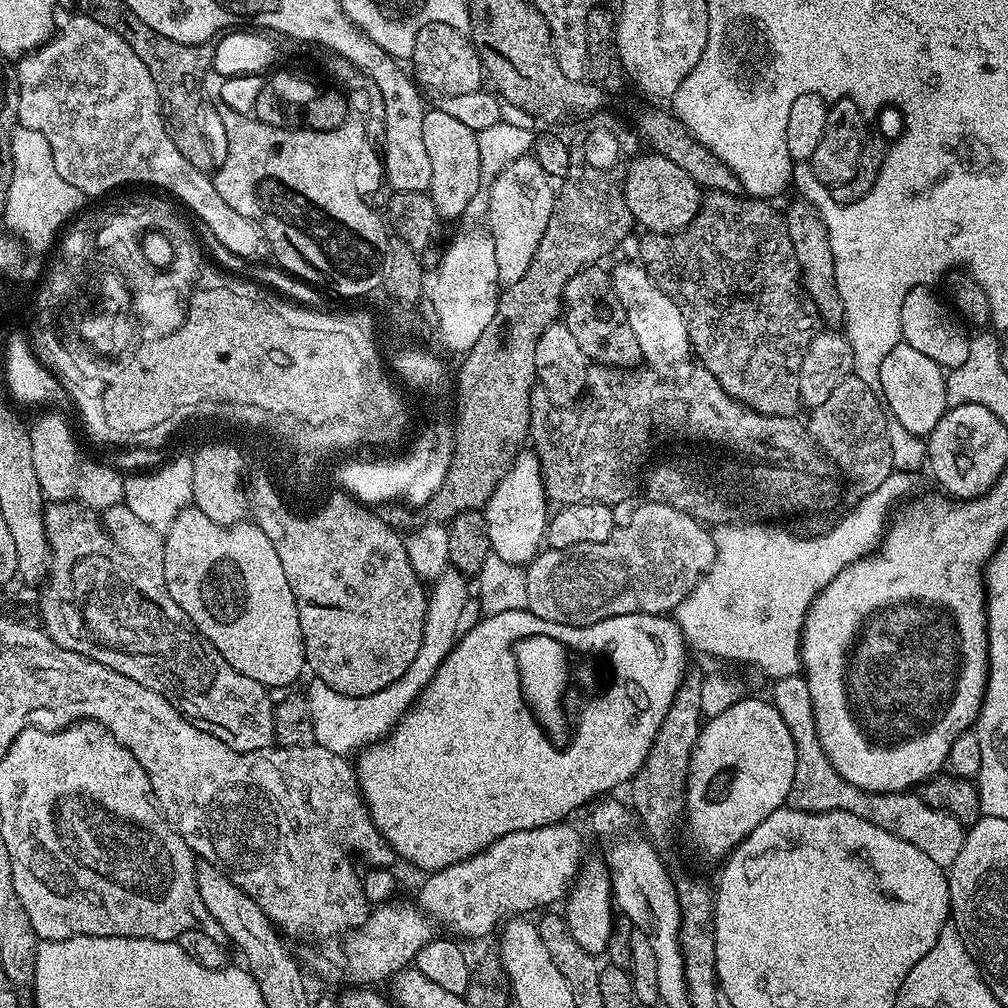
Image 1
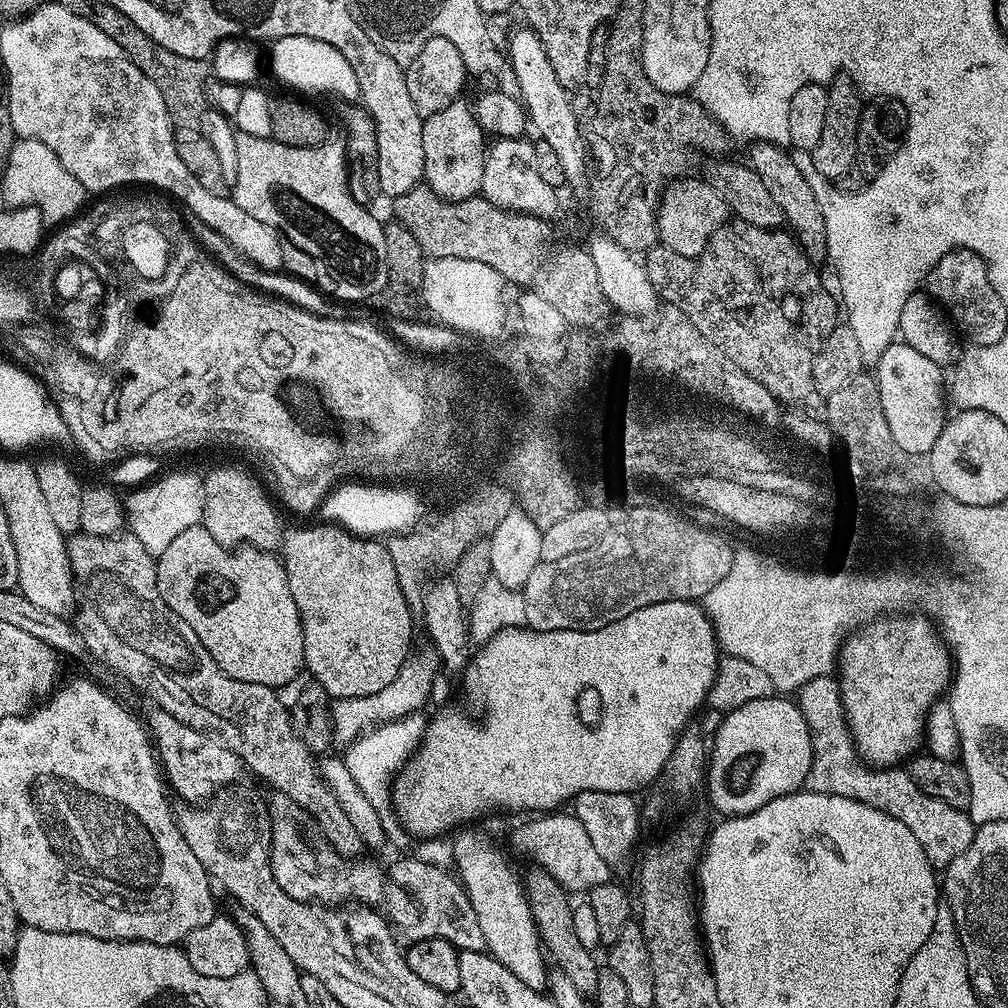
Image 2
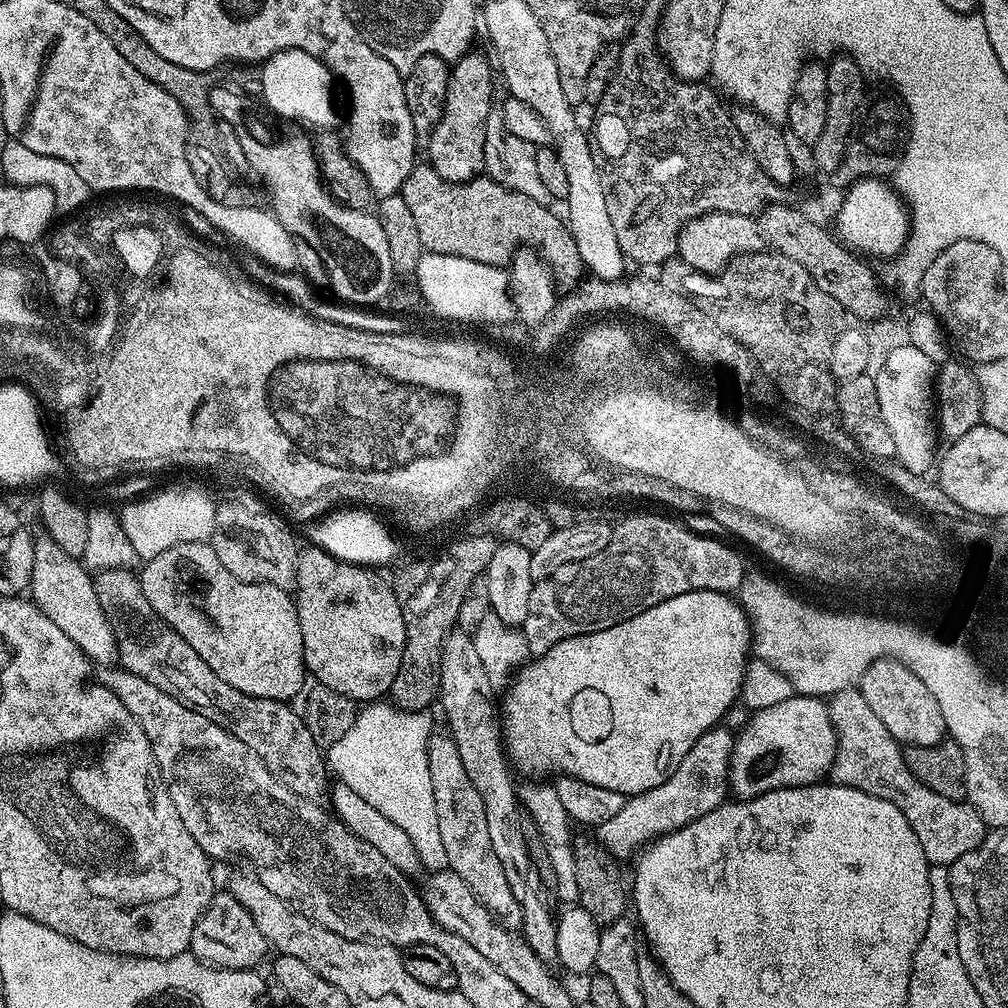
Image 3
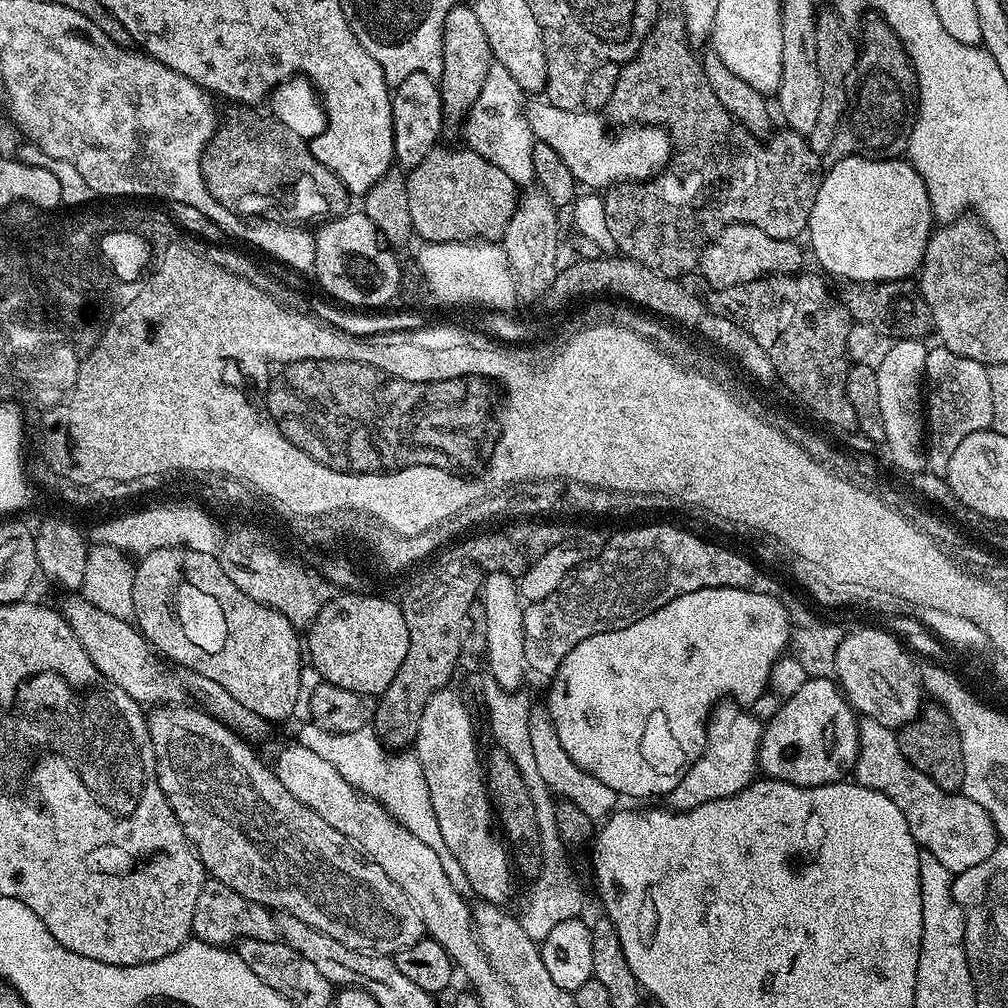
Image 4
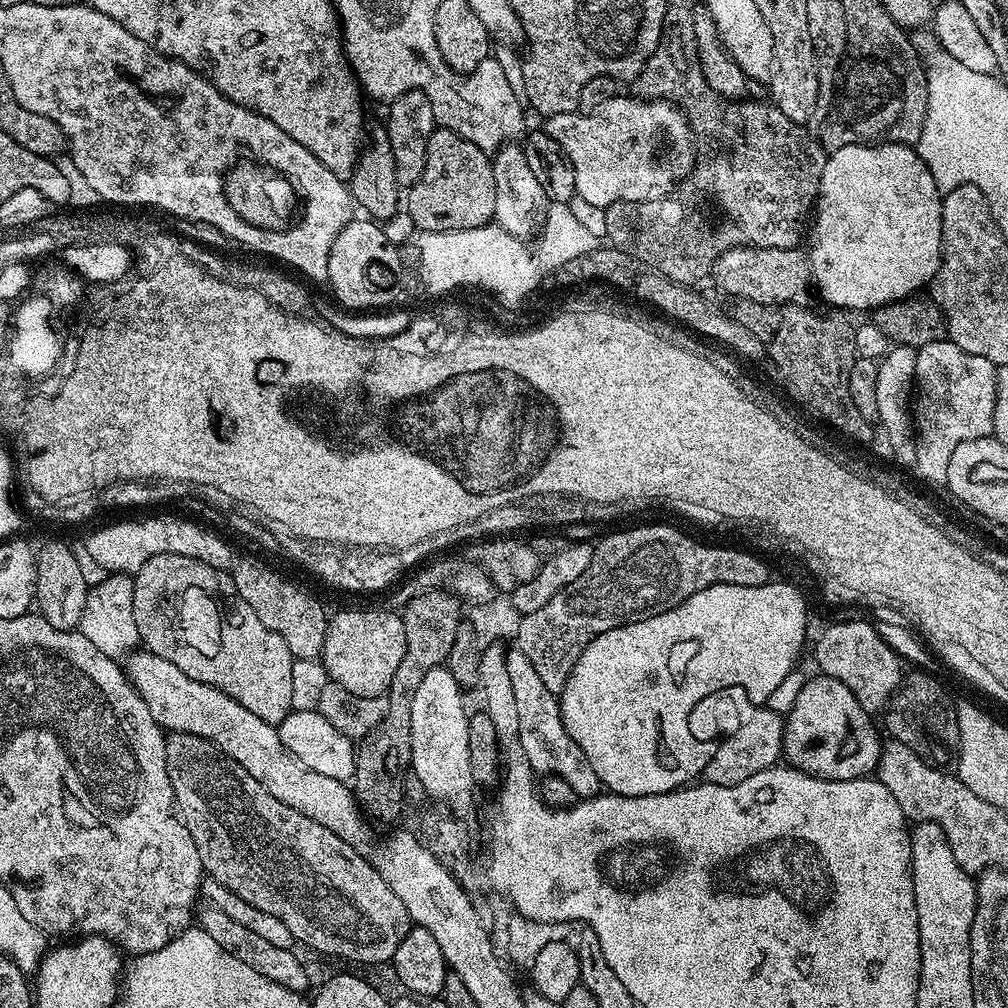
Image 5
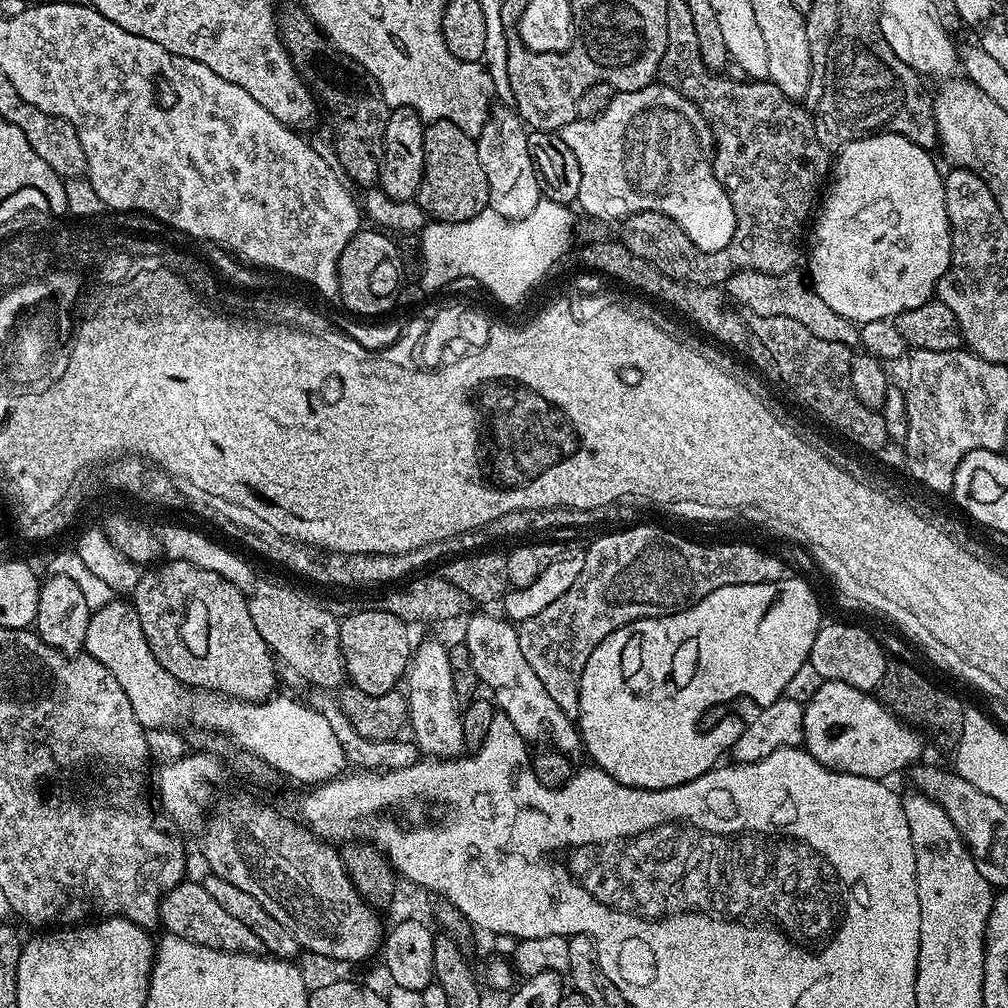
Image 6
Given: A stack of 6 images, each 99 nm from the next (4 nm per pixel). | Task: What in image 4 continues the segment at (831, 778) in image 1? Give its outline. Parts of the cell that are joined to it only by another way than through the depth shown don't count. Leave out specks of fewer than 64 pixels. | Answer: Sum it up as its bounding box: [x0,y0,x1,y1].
[855,718,998,874]

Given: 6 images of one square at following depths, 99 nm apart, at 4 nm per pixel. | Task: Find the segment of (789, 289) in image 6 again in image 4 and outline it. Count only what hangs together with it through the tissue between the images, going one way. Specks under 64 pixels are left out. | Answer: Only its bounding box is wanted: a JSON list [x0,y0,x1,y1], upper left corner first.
[704,224,804,285]

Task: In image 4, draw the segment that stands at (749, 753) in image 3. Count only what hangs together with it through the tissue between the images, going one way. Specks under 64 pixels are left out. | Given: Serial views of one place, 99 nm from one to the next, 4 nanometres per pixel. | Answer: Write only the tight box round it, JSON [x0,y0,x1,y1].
[758,676,860,788]

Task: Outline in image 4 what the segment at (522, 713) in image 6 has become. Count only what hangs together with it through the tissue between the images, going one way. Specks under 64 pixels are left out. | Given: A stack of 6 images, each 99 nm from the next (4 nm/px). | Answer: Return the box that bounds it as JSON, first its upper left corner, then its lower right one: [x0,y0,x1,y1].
[529,707,618,822]

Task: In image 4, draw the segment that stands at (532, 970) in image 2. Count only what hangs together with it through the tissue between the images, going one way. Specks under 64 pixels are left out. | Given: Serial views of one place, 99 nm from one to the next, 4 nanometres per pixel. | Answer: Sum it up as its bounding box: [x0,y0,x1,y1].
[414,686,512,906]

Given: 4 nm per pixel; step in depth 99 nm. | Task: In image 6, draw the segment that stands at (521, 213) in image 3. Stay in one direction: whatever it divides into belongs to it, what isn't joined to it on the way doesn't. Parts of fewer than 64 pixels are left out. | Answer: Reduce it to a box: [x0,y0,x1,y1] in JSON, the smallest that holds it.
[415,120,488,222]

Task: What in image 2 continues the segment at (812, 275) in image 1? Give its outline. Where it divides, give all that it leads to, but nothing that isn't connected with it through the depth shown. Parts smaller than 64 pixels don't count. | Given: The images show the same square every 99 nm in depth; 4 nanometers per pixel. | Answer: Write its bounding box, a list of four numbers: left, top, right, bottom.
[746,142,830,262]

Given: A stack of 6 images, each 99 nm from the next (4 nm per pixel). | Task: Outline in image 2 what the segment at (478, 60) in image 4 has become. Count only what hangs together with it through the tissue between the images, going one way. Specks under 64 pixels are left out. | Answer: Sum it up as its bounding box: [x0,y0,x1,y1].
[422,99,486,200]

